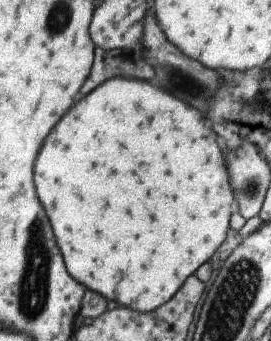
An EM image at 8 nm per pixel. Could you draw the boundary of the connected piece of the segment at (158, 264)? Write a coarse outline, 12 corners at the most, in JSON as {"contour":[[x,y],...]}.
{"contour":[[109,78],[45,136],[73,280],[140,313],[229,228],[203,116]]}

